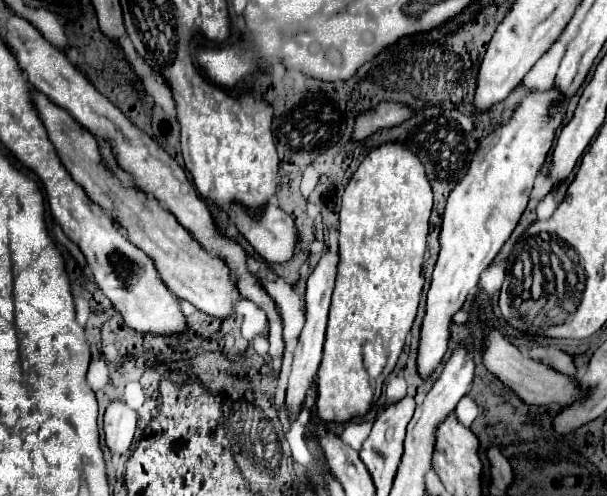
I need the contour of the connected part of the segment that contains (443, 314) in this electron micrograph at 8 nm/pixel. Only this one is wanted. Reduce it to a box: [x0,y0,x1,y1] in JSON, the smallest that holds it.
[416,89,562,381]

